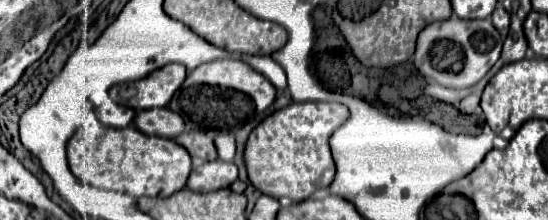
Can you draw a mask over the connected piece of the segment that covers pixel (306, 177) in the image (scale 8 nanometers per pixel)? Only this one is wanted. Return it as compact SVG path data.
M293 102L249 134L245 146L245 166L251 184L271 198L287 196L293 202L309 198L313 192L327 188L335 176L335 164L329 150L331 134L349 118L349 110L337 102Z

